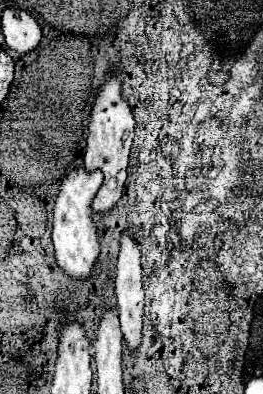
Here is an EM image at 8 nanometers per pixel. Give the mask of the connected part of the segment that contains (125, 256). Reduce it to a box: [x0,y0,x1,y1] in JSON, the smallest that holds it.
[115,236,143,354]

